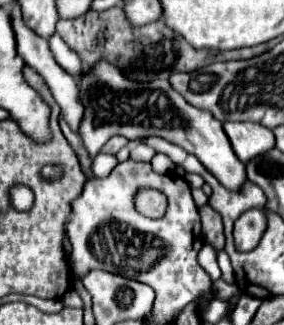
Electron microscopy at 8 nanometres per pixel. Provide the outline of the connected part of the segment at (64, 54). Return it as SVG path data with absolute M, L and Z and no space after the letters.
M53 33L49 37L49 47L51 47L57 63L65 71L69 71L73 77L79 77L81 75L81 59L79 59L79 55L73 49L69 49L69 45L57 33Z

